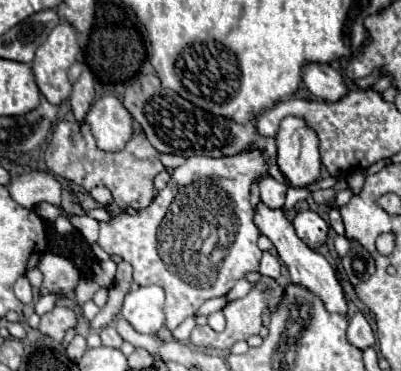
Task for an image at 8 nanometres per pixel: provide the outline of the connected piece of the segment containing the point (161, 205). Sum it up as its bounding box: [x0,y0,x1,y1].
[97,149,269,329]

